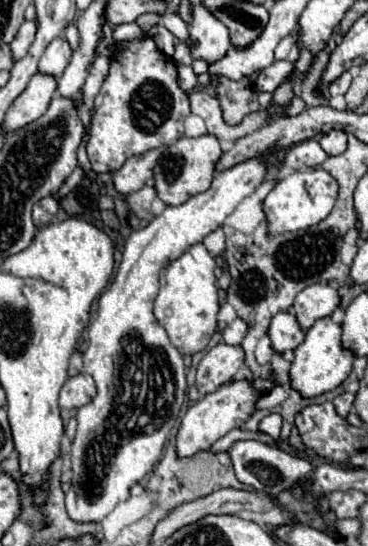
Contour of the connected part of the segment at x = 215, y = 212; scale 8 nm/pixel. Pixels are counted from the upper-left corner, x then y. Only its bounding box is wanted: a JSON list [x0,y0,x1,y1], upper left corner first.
[65,157,269,523]

